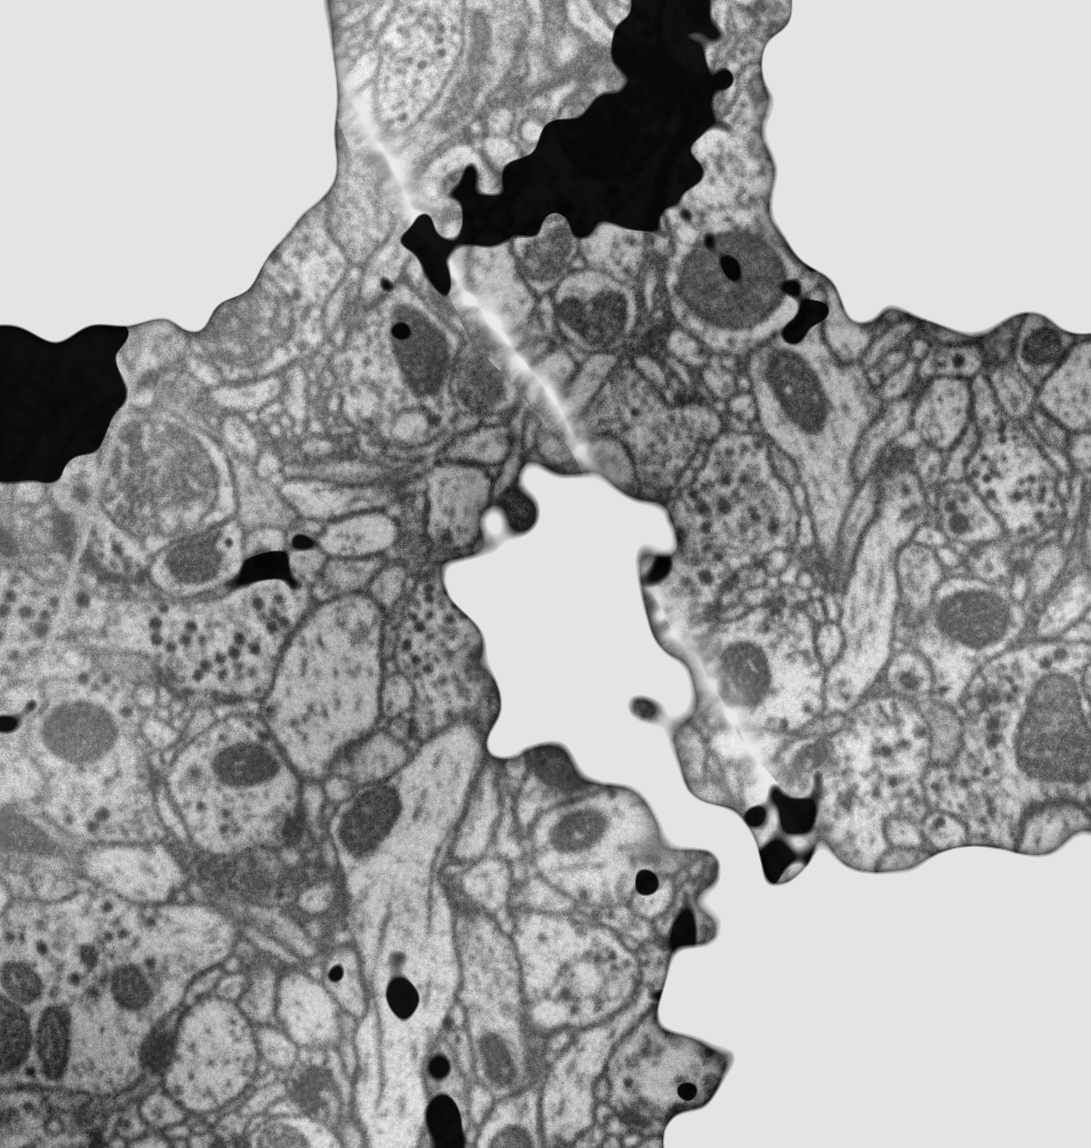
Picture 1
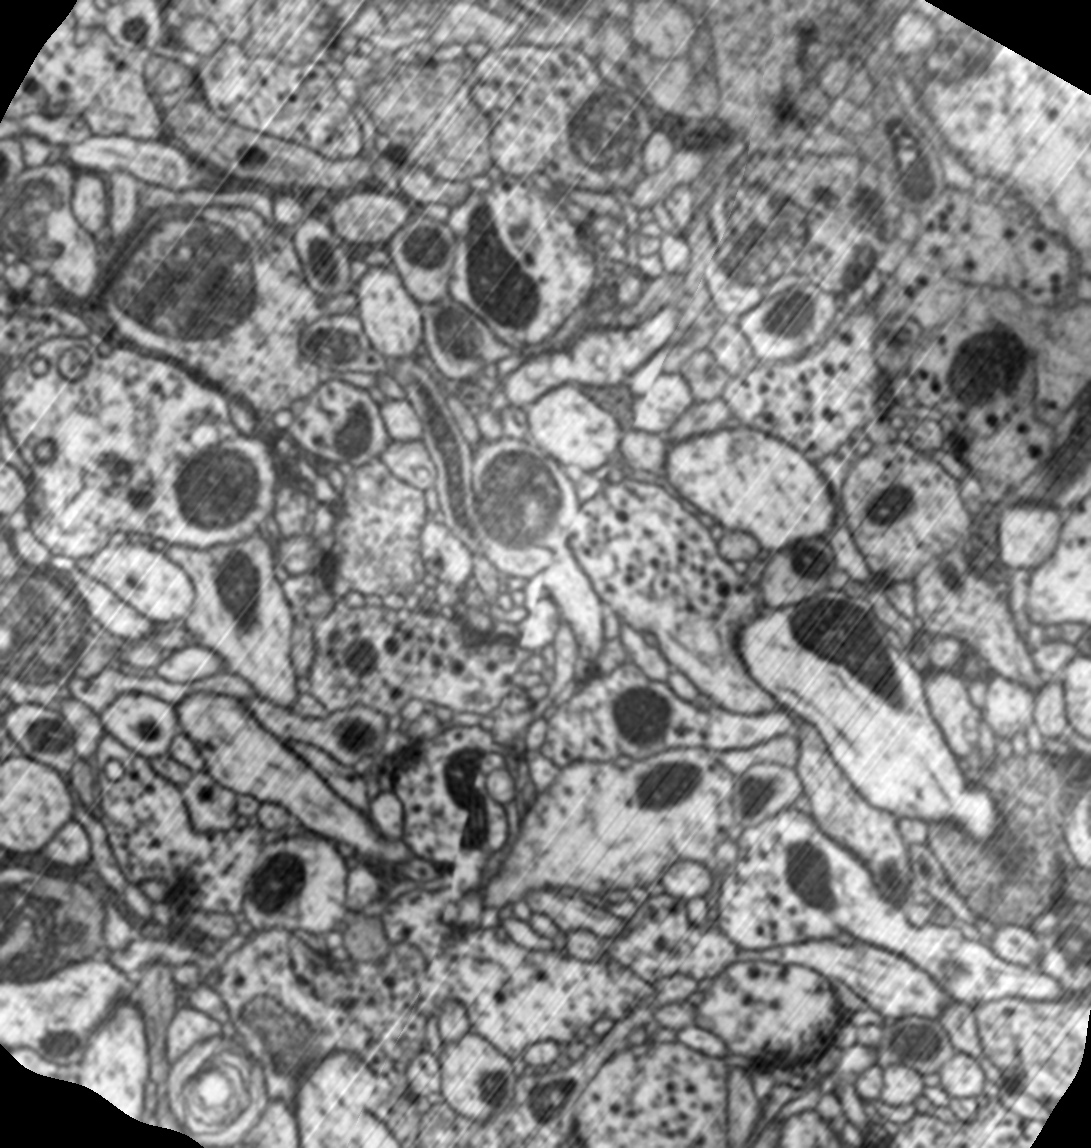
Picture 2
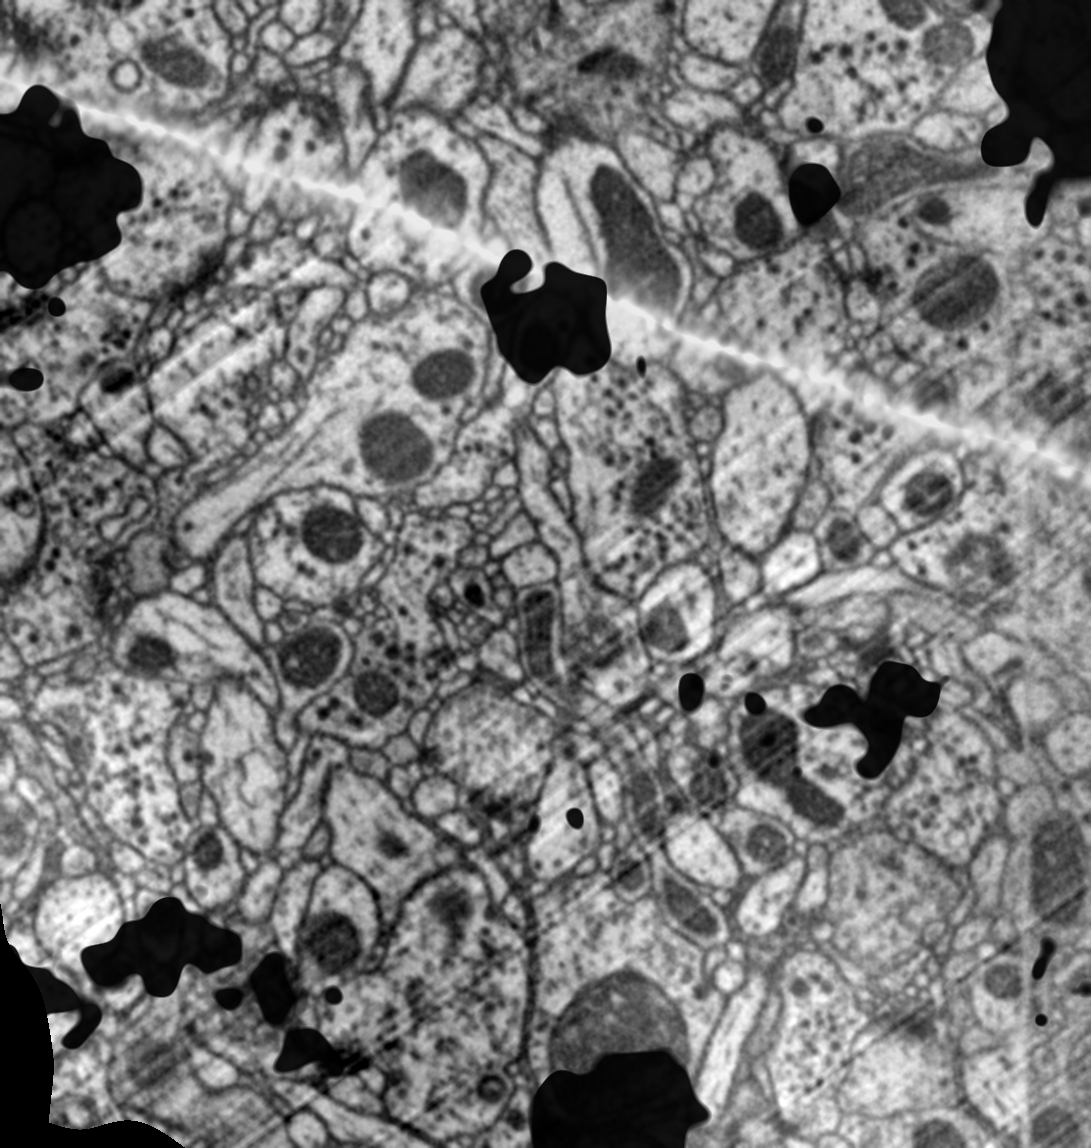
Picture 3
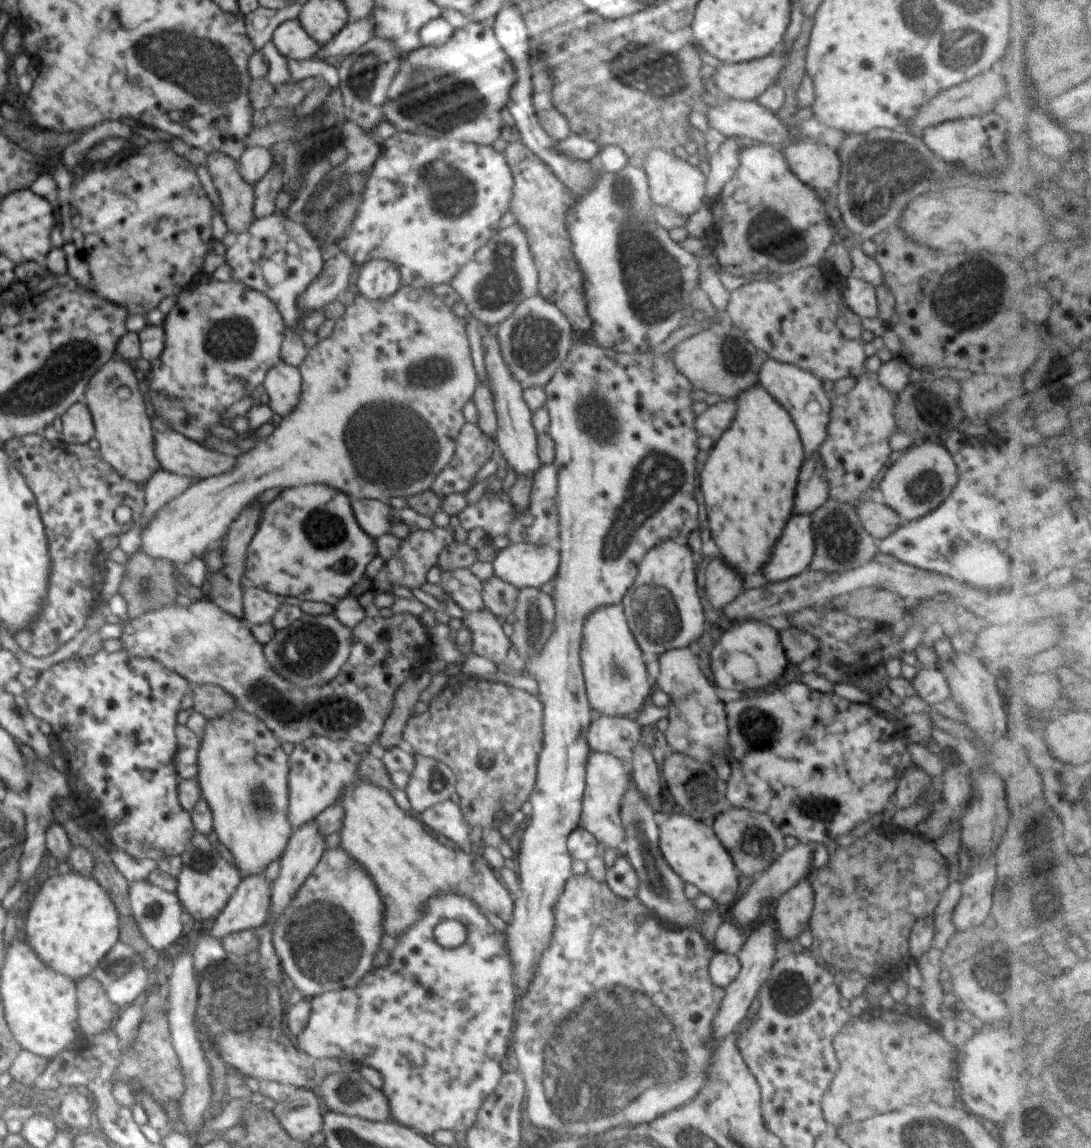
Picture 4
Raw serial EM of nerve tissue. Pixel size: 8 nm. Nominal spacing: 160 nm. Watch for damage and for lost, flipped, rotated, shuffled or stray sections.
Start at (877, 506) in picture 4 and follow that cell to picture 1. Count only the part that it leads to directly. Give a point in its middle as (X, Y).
(263, 546)

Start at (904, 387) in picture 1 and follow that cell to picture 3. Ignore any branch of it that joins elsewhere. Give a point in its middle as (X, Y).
(303, 814)

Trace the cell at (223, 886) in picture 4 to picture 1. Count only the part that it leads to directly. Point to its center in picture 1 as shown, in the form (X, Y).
(941, 411)

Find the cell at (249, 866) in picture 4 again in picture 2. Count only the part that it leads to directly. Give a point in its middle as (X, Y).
(240, 754)

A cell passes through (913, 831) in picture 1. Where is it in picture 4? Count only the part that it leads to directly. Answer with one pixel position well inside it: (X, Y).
(179, 455)

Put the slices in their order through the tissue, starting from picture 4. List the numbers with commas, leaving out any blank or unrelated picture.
4, 3, 2, 1

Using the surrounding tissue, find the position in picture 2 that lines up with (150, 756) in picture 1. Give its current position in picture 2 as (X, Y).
(949, 437)

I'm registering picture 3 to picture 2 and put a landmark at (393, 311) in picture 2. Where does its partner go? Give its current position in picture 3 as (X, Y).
(691, 838)

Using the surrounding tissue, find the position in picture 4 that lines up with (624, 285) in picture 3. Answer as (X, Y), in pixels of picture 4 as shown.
(636, 284)

